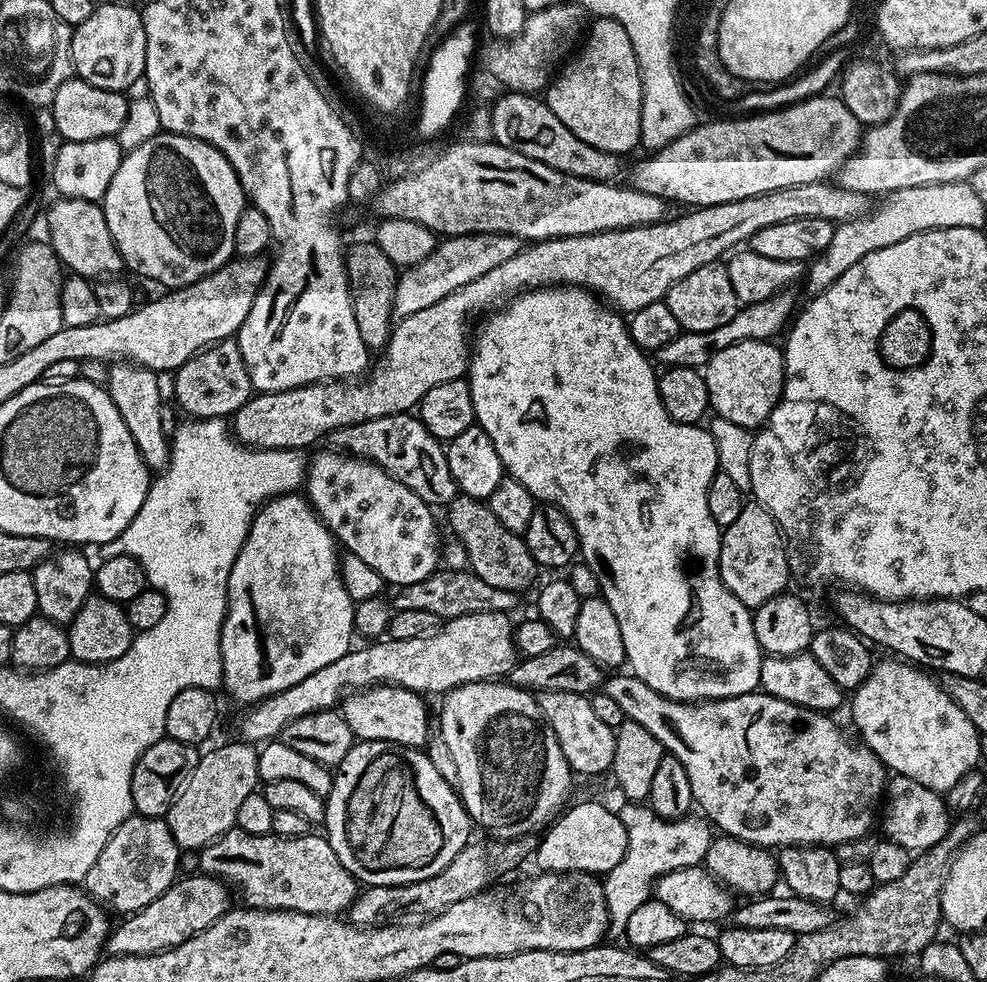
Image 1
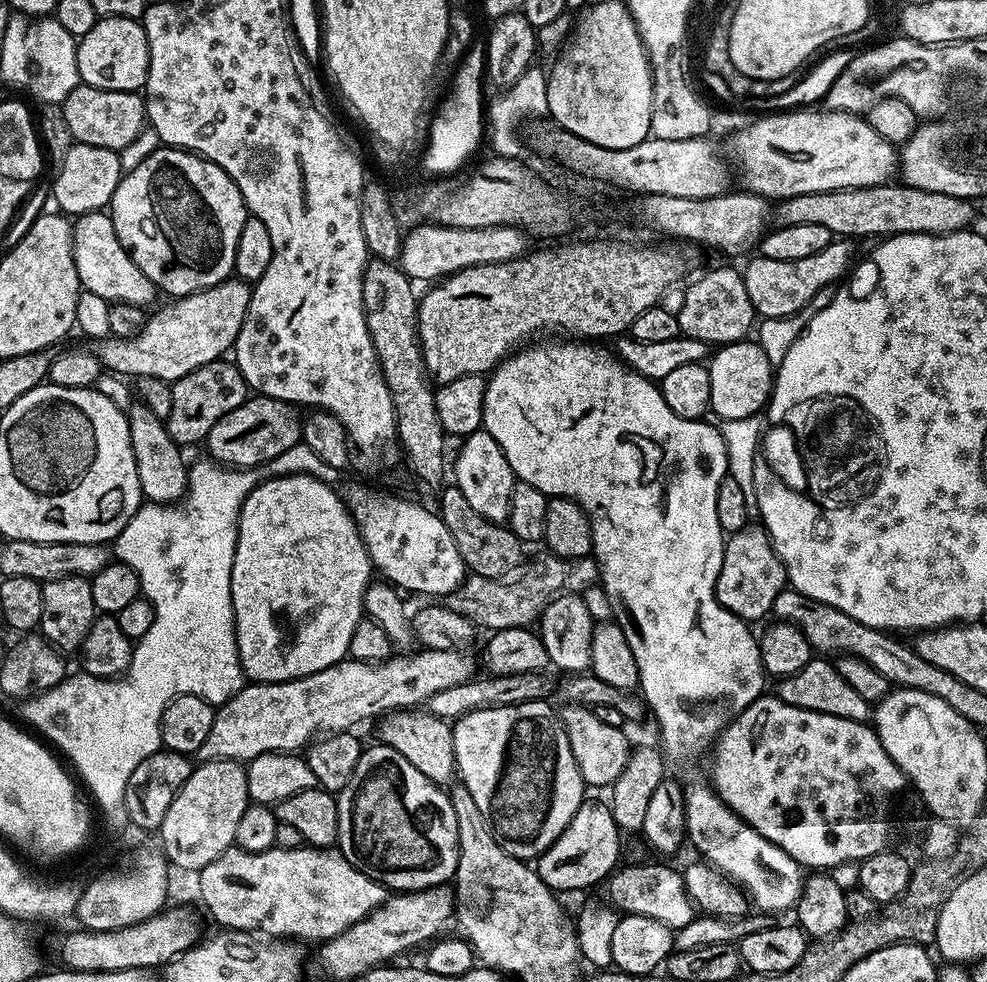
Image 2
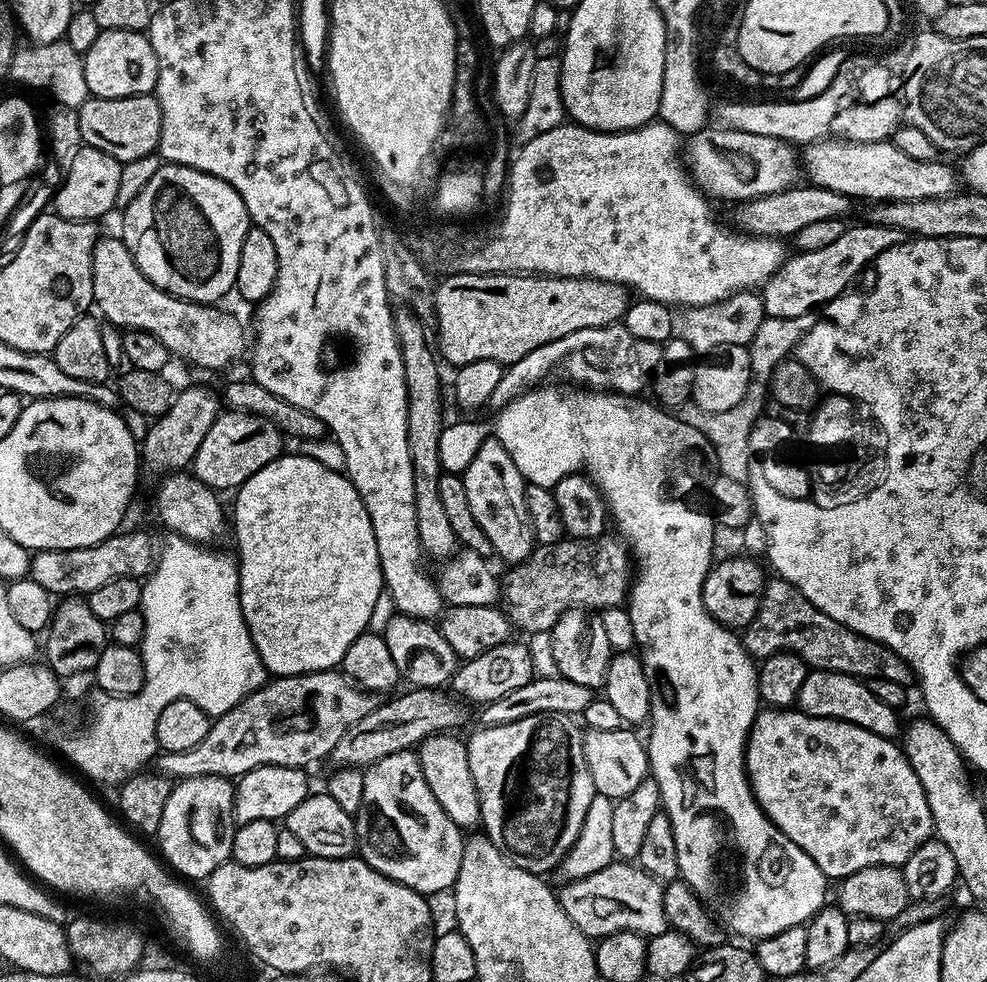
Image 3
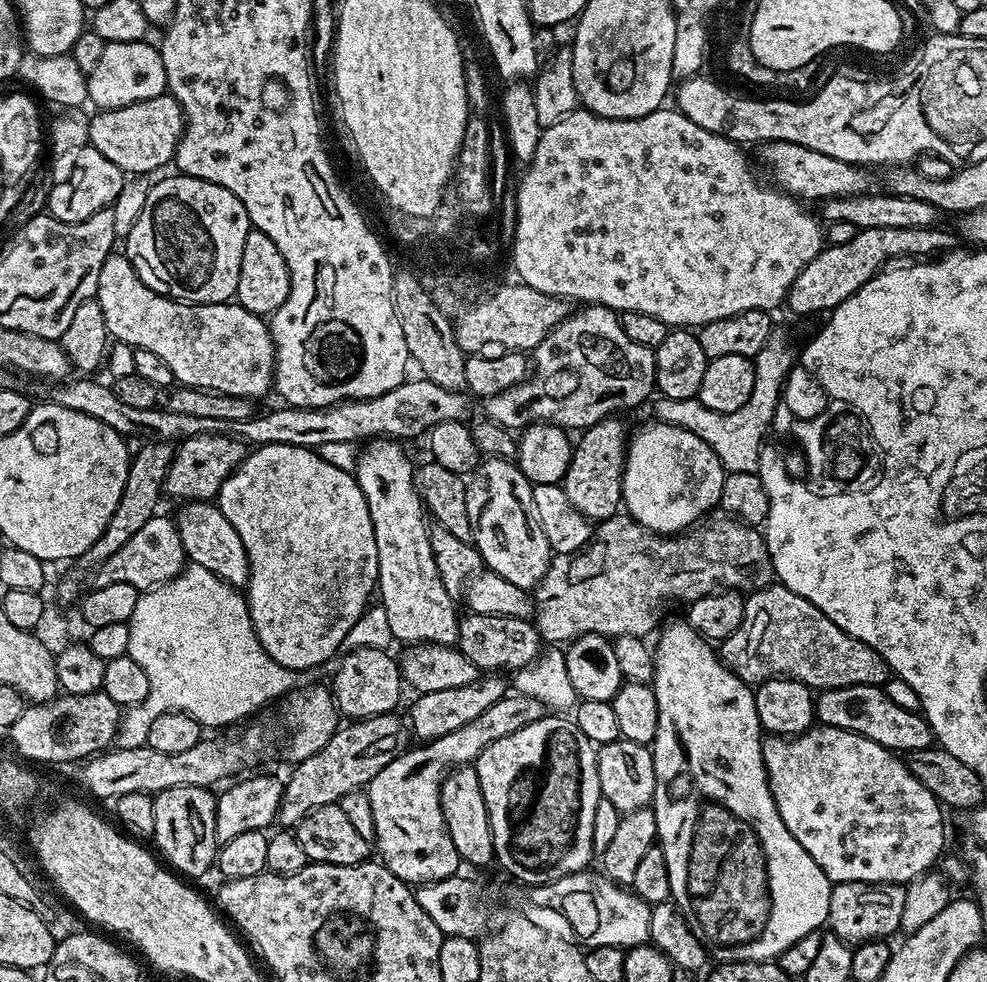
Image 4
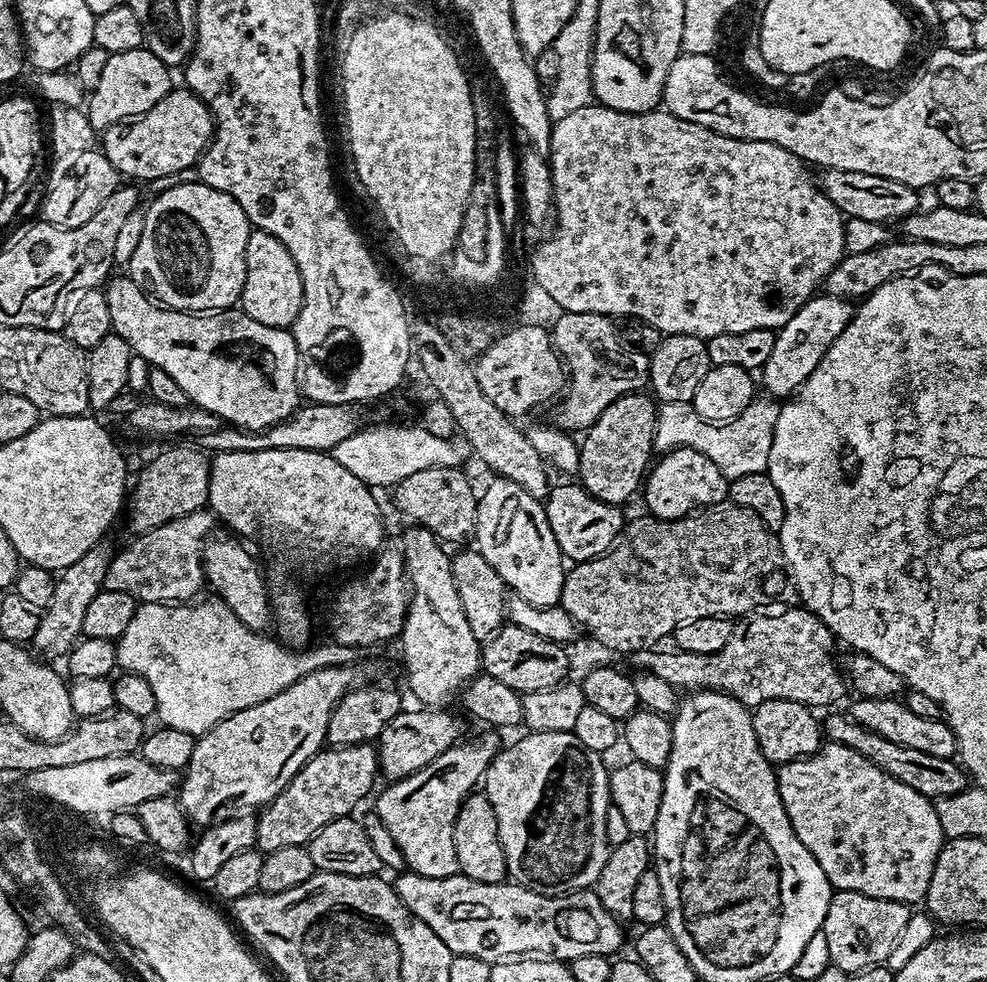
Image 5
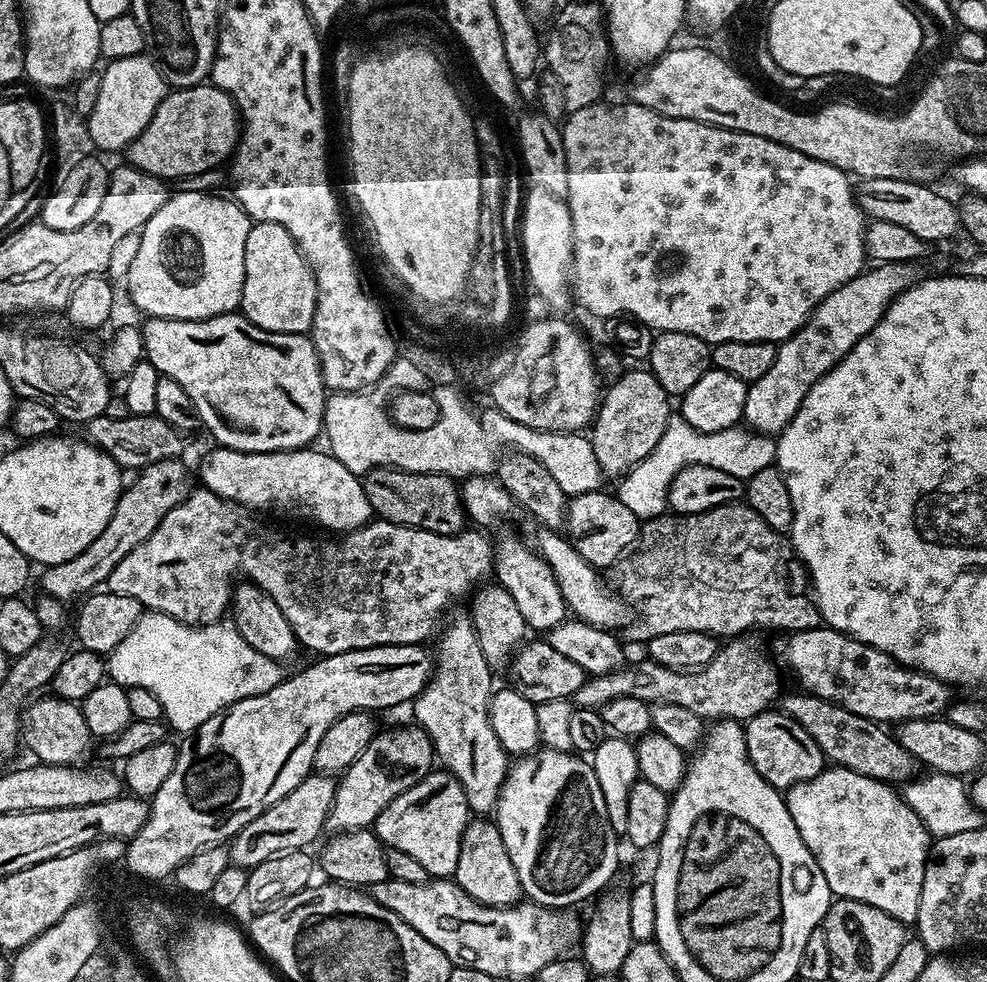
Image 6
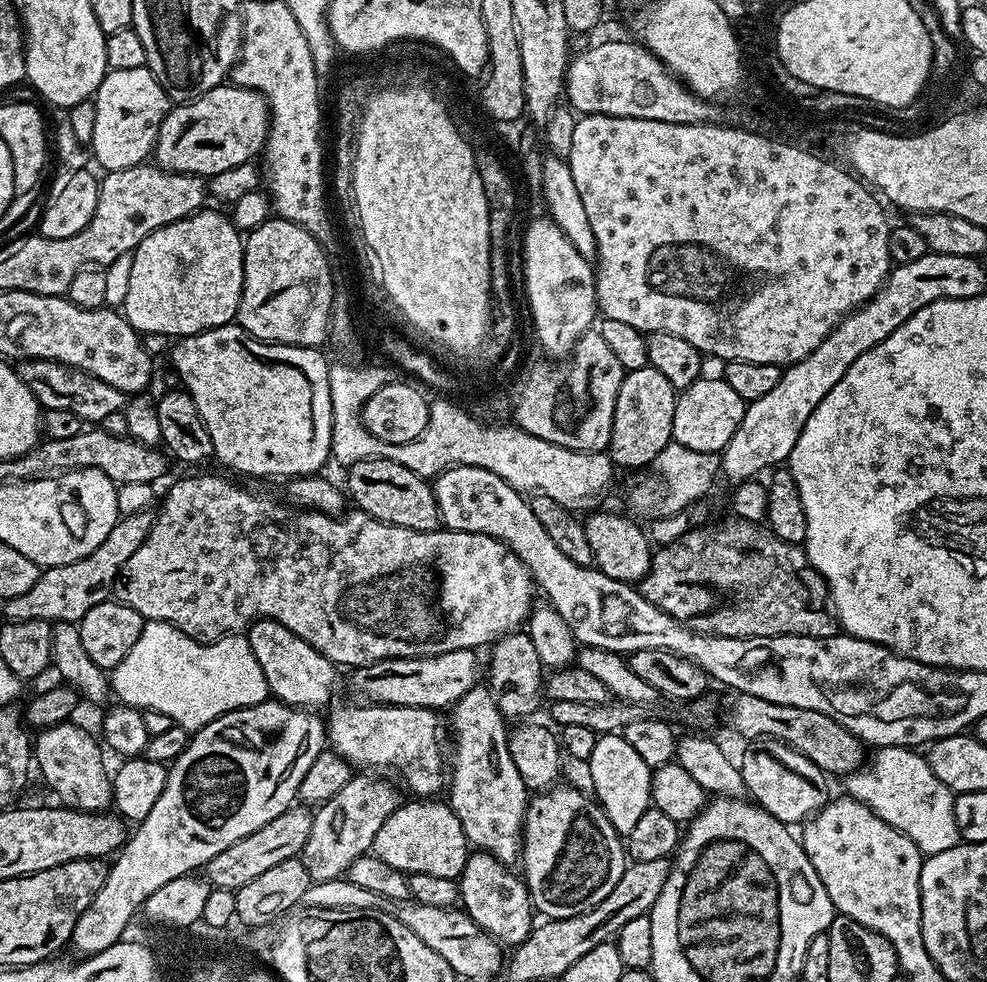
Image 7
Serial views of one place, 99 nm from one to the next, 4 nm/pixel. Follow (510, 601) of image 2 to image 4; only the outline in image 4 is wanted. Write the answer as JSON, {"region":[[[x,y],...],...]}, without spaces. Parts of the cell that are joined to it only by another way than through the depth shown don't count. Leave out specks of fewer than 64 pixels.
{"region":[[[621,510],[609,520],[599,521],[595,525],[594,535],[585,548],[579,548],[574,554],[553,555],[546,574],[534,589],[534,623],[541,641],[552,646],[563,645],[580,636],[644,638],[647,632],[655,633],[661,627],[664,600],[691,602],[721,590],[747,594],[753,591],[752,580],[768,582],[773,576],[772,559],[763,535],[753,525],[743,524],[727,512],[713,510],[691,530],[668,535],[652,532],[628,515],[627,511]]]}

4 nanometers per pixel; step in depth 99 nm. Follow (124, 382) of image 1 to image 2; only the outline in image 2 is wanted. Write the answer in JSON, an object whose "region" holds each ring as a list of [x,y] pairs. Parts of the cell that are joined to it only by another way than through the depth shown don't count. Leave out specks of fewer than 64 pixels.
{"region":[[[140,402],[133,403],[126,412],[130,426],[130,442],[134,450],[134,462],[138,470],[140,494],[145,501],[154,504],[175,504],[184,499],[188,490],[189,465],[184,464],[181,445],[174,442],[168,433],[168,425]]]}

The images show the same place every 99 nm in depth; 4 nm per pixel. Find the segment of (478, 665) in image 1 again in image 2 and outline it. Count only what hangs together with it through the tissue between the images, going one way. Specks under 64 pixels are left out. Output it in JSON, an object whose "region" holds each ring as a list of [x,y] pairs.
{"region":[[[424,648],[413,656],[399,656],[393,654],[382,664],[367,664],[361,660],[345,658],[339,660],[321,672],[303,676],[297,680],[274,682],[273,684],[245,683],[244,687],[216,708],[214,726],[202,742],[198,753],[201,761],[206,760],[238,760],[247,762],[258,758],[258,754],[267,752],[299,753],[301,749],[317,739],[318,734],[347,732],[355,729],[355,724],[368,720],[371,716],[383,717],[389,712],[397,710],[412,710],[423,705],[438,690],[446,690],[450,686],[458,686],[462,682],[473,679],[478,664],[471,660],[464,650],[451,648],[450,650],[434,650]]]}

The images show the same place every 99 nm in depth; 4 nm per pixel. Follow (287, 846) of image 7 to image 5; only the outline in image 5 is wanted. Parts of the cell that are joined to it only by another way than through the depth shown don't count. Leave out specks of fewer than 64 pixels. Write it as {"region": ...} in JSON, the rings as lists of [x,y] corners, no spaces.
{"region":[[[371,743],[325,747],[311,756],[294,774],[290,783],[265,804],[255,817],[256,843],[259,851],[267,854],[282,850],[282,846],[307,845],[322,826],[343,816],[352,816],[360,799],[372,788],[378,777],[378,752]]]}

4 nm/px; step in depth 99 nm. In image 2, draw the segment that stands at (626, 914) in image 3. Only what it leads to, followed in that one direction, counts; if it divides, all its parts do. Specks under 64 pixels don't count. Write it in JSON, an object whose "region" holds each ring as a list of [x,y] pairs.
{"region":[[[656,863],[660,864],[632,864],[629,868],[613,871],[606,884],[608,896],[612,899],[611,907],[630,916],[654,918],[673,930],[686,926],[686,922],[693,918],[694,905],[688,897],[683,875],[668,865],[671,863]]]}

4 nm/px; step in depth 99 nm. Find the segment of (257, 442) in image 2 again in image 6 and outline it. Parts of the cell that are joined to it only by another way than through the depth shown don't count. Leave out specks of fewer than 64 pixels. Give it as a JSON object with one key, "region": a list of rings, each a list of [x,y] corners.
{"region":[[[180,458],[163,460],[139,469],[137,476],[140,477],[129,488],[127,485],[121,491],[114,506],[114,514],[110,522],[106,522],[102,534],[98,534],[98,538],[94,538],[94,542],[90,542],[90,546],[86,546],[86,550],[82,550],[82,554],[78,554],[73,560],[45,567],[41,571],[44,573],[40,576],[39,591],[63,602],[76,602],[107,585],[108,576],[114,566],[118,566],[118,562],[122,562],[122,558],[126,558],[130,550],[150,538],[150,534],[154,534],[164,515],[174,510],[174,506],[181,504],[189,492],[193,491],[194,483],[192,484],[191,478],[188,477],[188,468],[184,462]]]}

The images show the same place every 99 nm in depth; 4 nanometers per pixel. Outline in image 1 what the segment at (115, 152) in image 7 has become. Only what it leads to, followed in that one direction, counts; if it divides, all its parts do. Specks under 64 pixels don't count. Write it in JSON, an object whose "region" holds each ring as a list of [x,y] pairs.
{"region":[[[106,2],[97,3],[92,9],[90,18],[86,18],[86,22],[75,25],[72,34],[72,66],[79,79],[90,82],[102,90],[127,93],[131,84],[141,83],[146,66],[146,30],[141,9],[135,8],[131,3],[126,6],[110,6]]]}

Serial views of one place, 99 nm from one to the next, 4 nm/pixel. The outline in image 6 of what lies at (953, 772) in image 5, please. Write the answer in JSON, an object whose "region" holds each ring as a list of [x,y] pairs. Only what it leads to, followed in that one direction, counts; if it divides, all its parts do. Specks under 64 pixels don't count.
{"region":[[[799,694],[792,700],[790,714],[822,750],[825,761],[849,768],[863,776],[885,781],[893,786],[903,785],[917,775],[918,762],[887,727],[867,720],[842,706],[832,704],[821,696]]]}

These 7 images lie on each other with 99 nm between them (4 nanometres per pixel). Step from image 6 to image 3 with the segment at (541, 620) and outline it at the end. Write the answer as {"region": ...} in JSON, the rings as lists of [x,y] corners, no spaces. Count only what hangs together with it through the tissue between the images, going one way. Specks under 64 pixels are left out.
{"region":[[[489,438],[482,442],[474,460],[466,466],[462,475],[470,514],[474,514],[474,522],[482,526],[482,534],[490,538],[493,553],[497,557],[500,555],[505,565],[521,564],[537,547],[537,542],[532,532],[530,514],[526,510],[525,490],[528,484],[509,452],[499,440]]]}

